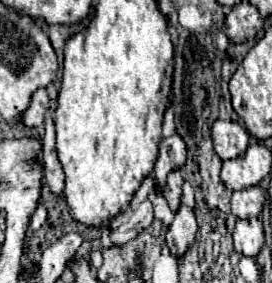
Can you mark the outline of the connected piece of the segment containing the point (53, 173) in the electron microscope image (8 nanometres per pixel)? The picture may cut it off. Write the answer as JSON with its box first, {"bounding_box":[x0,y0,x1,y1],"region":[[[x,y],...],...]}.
{"bounding_box":[42,109,64,195],"region":[[[52,109],[46,111],[46,119],[44,119],[44,125],[46,125],[46,133],[42,137],[42,153],[44,153],[44,179],[46,179],[46,185],[52,193],[60,195],[62,189],[64,189],[64,171],[62,171],[62,165],[58,161],[58,153],[56,153],[56,143],[54,143],[54,119],[52,119]]]}

